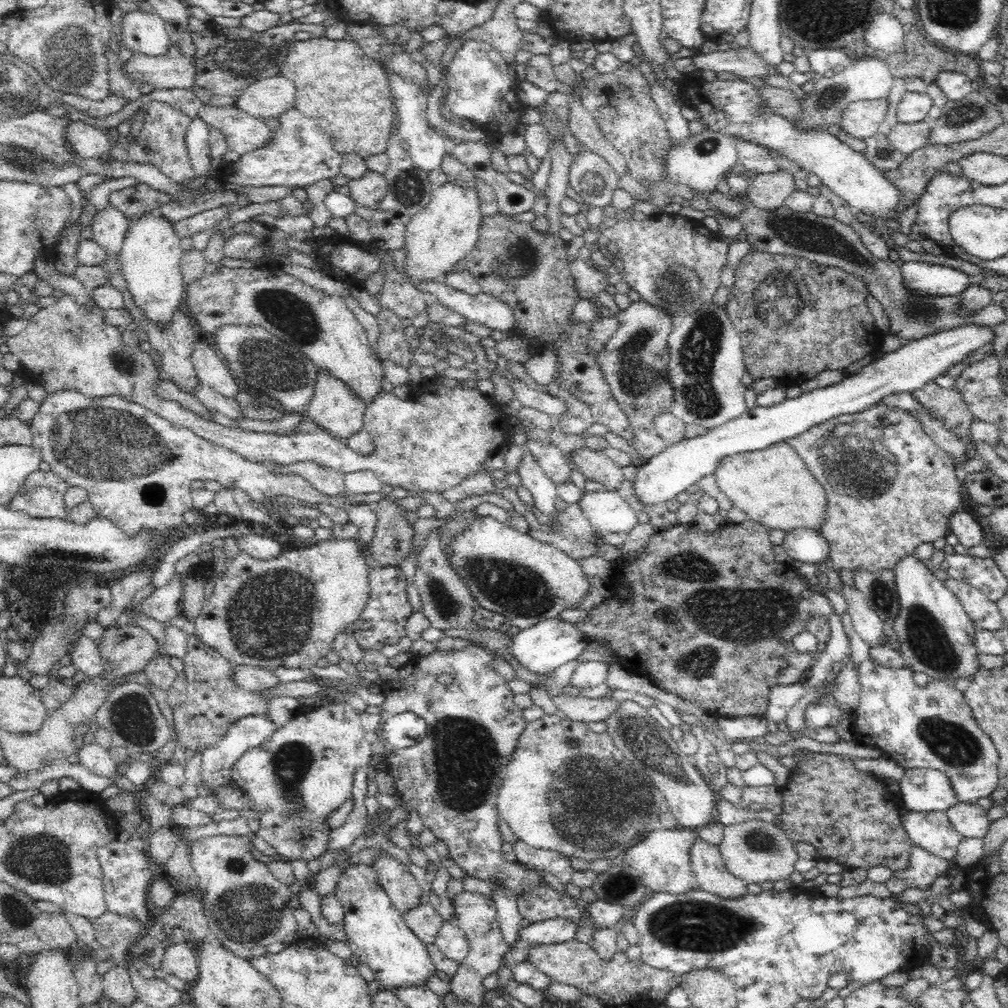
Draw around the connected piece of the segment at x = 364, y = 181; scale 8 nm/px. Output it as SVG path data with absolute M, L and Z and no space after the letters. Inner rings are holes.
M366 171L362 178L349 179L350 199L372 210L376 210L387 193L387 182L384 175L377 172Z

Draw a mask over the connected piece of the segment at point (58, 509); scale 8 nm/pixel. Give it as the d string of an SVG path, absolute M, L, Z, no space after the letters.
M38 469L24 479L24 484L16 491L7 506L12 510L20 510L32 518L65 519L68 509L63 496L68 487L66 481L58 477L52 469L47 472Z

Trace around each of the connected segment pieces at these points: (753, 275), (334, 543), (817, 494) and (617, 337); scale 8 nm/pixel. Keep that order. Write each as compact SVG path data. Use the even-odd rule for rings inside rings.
M751 250L743 256L737 269L734 271L735 283L729 289L728 302L726 302L726 312L734 323L735 329L741 334L743 343L743 356L747 370L752 376L752 380L760 378L775 378L784 383L799 383L801 380L814 378L816 374L823 370L840 370L844 371L852 362L859 361L866 356L875 354L880 349L882 338L885 336L883 332L878 332L874 317L868 311L866 305L866 297L869 295L869 290L862 280L855 276L849 275L841 268L832 266L822 266L817 262L804 260L796 256L786 256L770 254L768 251Z
M336 536L327 538L326 541L307 542L303 545L286 549L278 558L272 558L270 560L257 560L241 552L233 560L228 560L226 572L222 578L216 578L216 586L214 592L212 592L212 596L208 600L204 600L200 615L193 622L196 625L196 636L206 646L217 650L227 661L230 661L232 666L250 665L270 670L276 669L278 666L285 666L286 668L308 670L308 668L315 666L321 658L324 658L328 654L336 636L340 632L346 631L346 628L350 627L352 622L358 620L362 610L364 610L364 606L368 603L371 592L369 582L371 566L367 563L368 556L357 539L338 539Z
M787 441L775 442L774 445L764 450L743 452L721 458L714 478L720 490L732 501L735 510L744 513L748 519L762 523L768 527L768 530L784 530L786 533L798 527L817 530L824 524L824 487L812 476L808 466Z
M643 300L631 302L617 315L619 325L598 356L598 367L610 385L614 399L629 418L633 430L632 448L648 460L665 448L663 438L655 429L654 417L670 411L673 388L667 375L667 338L672 330L674 316Z

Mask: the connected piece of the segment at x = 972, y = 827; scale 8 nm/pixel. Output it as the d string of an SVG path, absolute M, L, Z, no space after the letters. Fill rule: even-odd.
M958 803L945 811L954 829L964 838L984 838L993 822L976 803Z

